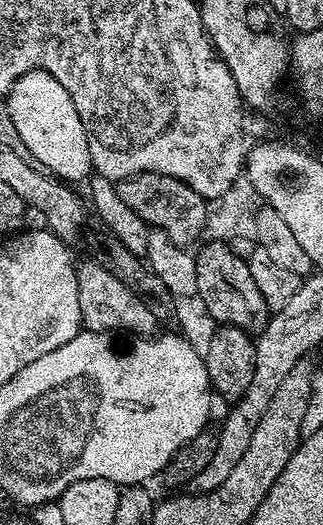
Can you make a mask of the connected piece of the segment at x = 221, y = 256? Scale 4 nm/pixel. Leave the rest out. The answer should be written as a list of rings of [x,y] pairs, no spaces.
[[[220,240],[206,241],[201,251],[196,251],[197,296],[202,297],[207,309],[217,324],[237,326],[240,330],[260,332],[268,324],[271,311],[267,300],[263,300],[263,292],[255,285],[251,276],[251,268],[244,257],[233,251],[232,245]]]

